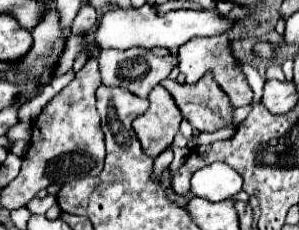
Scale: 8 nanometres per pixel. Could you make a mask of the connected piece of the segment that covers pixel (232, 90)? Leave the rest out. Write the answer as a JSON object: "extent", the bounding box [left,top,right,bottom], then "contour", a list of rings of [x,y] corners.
{"extent":[179,35,253,107],"contour":[[[215,35],[215,37],[195,37],[191,41],[187,41],[187,45],[183,45],[179,49],[179,71],[187,73],[187,83],[197,83],[205,73],[213,73],[213,79],[217,81],[217,85],[227,93],[229,101],[233,107],[243,107],[249,105],[253,91],[245,79],[245,73],[241,71],[241,63],[235,59],[233,51],[231,51],[231,37],[229,35]]]}

